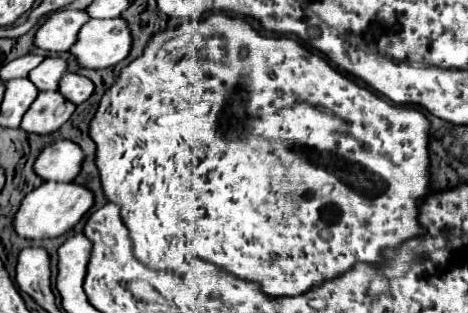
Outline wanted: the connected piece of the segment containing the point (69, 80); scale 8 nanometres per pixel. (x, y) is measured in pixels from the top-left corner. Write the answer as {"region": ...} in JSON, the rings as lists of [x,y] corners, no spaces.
{"region":[[[65,73],[59,81],[59,93],[71,101],[73,105],[79,105],[83,101],[87,101],[93,93],[93,83],[77,73]]]}

